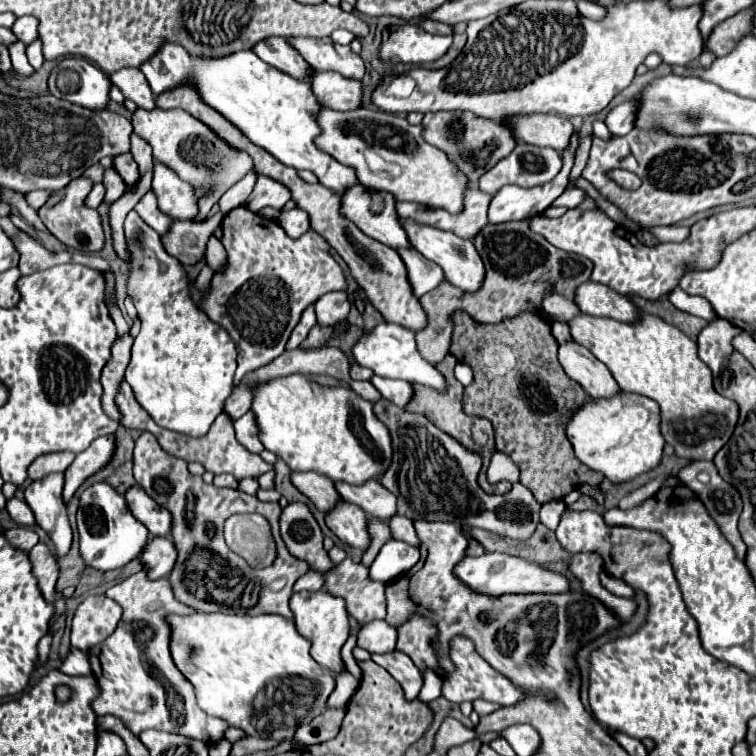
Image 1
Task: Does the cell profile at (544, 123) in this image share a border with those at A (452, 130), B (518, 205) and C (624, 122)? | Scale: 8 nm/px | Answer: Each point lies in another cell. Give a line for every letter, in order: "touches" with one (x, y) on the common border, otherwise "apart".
A: touches (513, 134)
B: touches (569, 142)
C: apart

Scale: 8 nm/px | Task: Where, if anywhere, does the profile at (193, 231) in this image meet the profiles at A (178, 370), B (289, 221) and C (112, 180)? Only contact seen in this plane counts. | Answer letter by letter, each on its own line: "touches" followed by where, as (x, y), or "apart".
A: touches (169, 253)
B: apart
C: apart

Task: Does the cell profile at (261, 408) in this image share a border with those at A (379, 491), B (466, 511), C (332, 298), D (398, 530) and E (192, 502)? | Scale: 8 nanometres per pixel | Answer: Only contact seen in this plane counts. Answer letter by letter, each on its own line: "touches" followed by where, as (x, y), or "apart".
A: touches (355, 485)
B: touches (390, 437)
C: apart
D: apart
E: apart

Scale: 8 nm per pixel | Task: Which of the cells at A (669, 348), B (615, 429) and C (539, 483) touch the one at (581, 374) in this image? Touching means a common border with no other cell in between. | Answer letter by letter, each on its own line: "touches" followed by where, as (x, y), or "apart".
A: touches (602, 363)
B: touches (607, 398)
C: touches (571, 377)

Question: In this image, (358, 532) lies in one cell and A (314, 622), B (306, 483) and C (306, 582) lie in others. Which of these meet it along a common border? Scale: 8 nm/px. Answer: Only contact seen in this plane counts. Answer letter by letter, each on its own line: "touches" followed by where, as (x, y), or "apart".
A: apart
B: touches (333, 507)
C: apart

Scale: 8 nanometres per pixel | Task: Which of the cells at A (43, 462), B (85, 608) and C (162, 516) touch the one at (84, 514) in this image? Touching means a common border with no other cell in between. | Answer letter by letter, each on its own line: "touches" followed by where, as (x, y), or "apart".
A: apart
B: apart
C: touches (136, 517)

